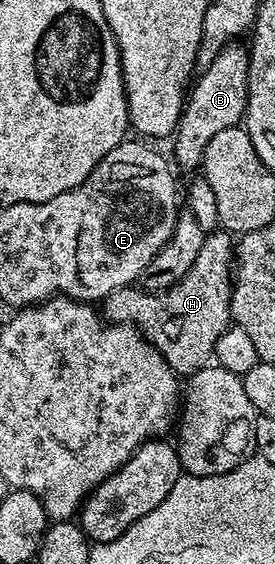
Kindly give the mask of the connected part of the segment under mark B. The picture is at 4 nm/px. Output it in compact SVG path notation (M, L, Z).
M239 42L224 46L211 65L194 81L183 105L183 116L173 133L175 160L183 168L198 169L203 163L205 146L220 130L236 127L247 115L247 71L251 61L248 49Z

